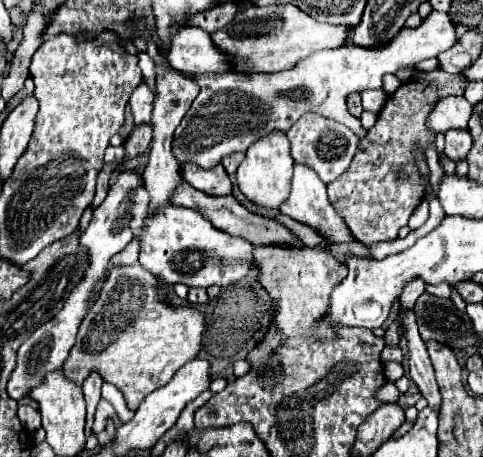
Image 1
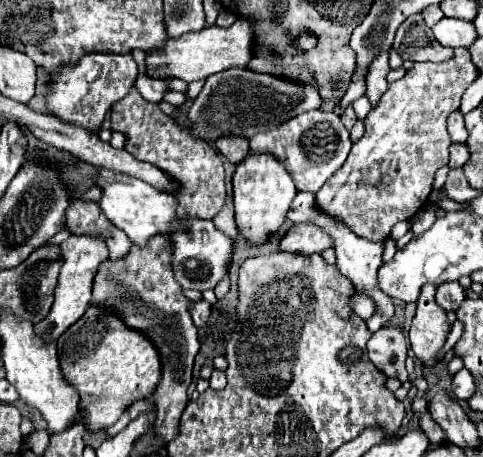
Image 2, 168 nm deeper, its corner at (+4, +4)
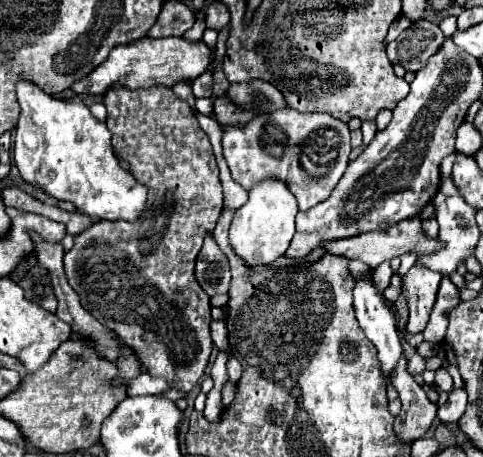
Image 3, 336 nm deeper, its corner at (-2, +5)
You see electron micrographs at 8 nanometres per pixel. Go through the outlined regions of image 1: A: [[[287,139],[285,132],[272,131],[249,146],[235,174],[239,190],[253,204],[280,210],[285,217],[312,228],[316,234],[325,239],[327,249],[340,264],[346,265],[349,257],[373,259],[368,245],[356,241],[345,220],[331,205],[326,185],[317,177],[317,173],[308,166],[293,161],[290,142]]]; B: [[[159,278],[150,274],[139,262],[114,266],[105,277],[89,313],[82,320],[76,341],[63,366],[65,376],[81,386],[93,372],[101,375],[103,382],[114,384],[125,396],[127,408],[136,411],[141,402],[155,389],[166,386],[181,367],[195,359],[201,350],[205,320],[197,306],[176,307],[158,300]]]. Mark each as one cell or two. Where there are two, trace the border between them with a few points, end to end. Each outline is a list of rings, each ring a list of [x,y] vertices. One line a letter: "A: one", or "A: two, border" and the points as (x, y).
A: two, border (296, 164), (293, 167), (289, 195), (278, 207), (279, 209)
B: one

